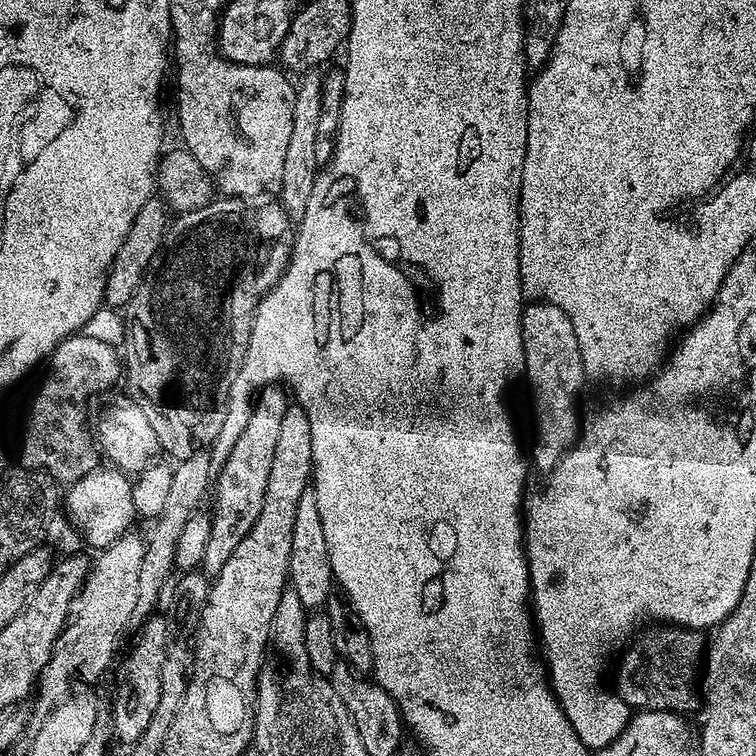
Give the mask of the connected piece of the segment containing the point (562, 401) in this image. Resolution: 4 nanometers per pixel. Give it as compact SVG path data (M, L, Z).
M545 300L525 303L522 314L524 368L528 372L528 392L532 395L532 416L536 419L536 445L530 460L544 474L555 468L565 452L576 443L582 427L582 416L576 413L576 399L586 381L578 337L566 310Z

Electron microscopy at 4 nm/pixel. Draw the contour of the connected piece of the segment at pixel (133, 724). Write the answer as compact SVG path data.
M153 614L139 625L140 633L132 644L132 649L124 656L120 669L116 672L116 693L112 696L112 732L111 735L131 746L142 738L146 726L150 726L150 718L158 707L158 698L164 689L164 655L168 652L168 624Z

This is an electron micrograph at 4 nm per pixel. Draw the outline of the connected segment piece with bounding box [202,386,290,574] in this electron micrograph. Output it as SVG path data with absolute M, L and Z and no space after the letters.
M269 386L260 389L252 406L250 422L246 422L244 428L248 432L277 432L277 434L272 434L272 436L264 434L264 438L258 438L260 434L248 434L252 438L246 438L246 440L244 440L246 434L242 434L242 438L238 438L238 442L235 443L234 450L230 450L230 458L226 458L226 466L222 466L222 470L215 473L214 492L216 488L216 497L212 500L212 508L210 507L212 525L210 526L209 541L206 542L202 563L205 573L215 574L222 570L222 566L226 566L226 561L230 558L230 554L234 554L234 549L238 547L238 542L242 542L242 538L246 538L246 534L250 534L250 526L254 526L254 522L262 510L262 498L266 498L266 478L270 478L270 461L274 459L274 442L278 442L278 434L282 427L282 417L285 416L289 403L289 393L283 387Z

